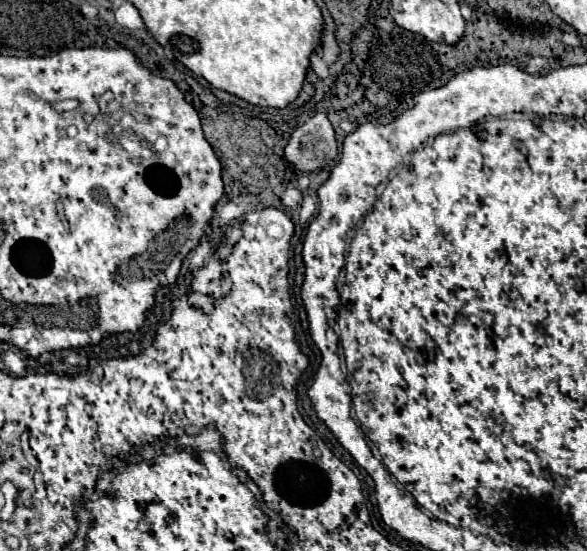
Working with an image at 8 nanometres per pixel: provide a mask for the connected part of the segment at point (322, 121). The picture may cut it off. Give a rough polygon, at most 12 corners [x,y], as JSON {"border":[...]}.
{"border":[[324,112],[296,128],[284,158],[298,172],[320,172],[336,158]]}

